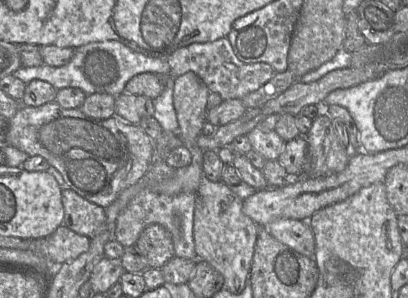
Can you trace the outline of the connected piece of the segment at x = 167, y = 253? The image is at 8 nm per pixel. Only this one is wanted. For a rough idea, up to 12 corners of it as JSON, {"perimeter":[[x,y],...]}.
{"perimeter":[[145,227],[134,247],[150,268],[175,256],[171,234]]}

